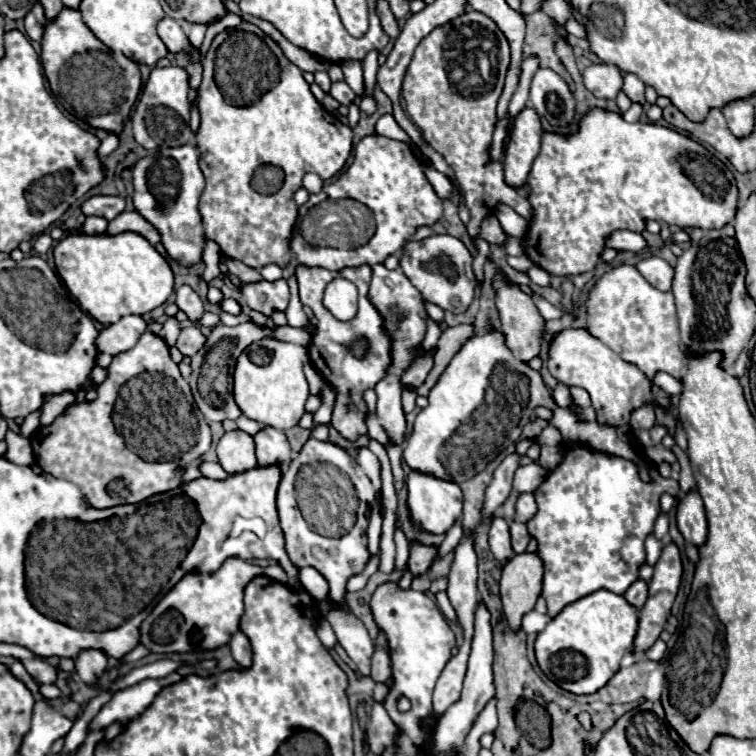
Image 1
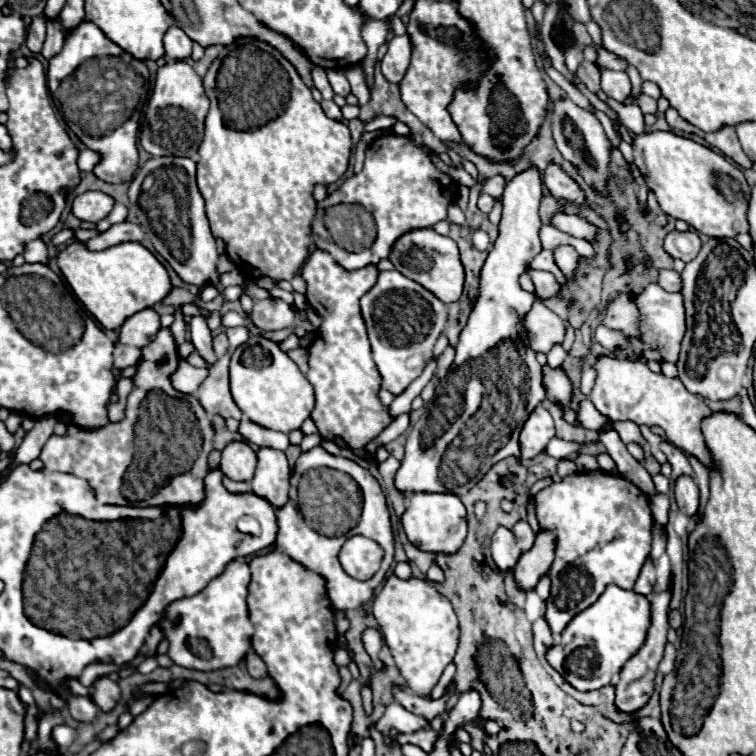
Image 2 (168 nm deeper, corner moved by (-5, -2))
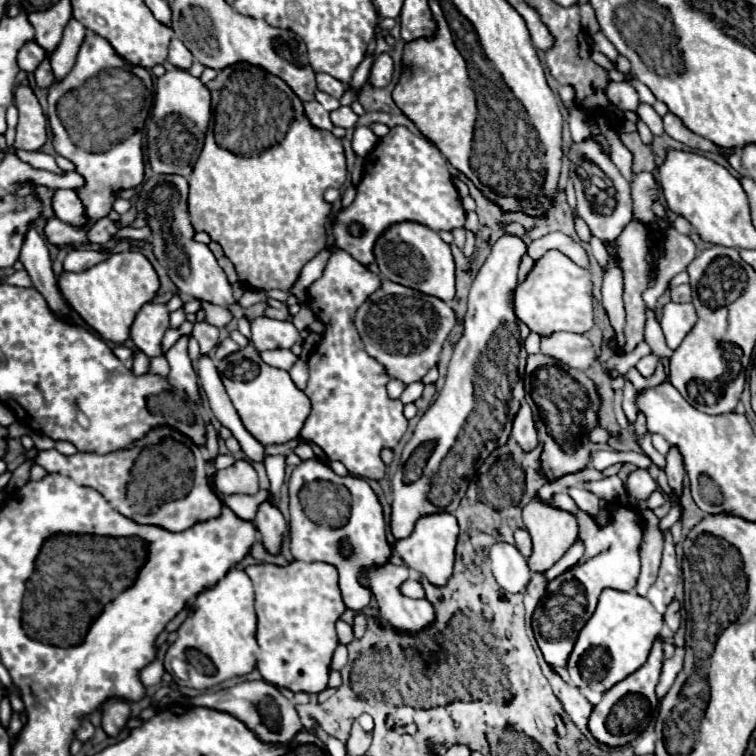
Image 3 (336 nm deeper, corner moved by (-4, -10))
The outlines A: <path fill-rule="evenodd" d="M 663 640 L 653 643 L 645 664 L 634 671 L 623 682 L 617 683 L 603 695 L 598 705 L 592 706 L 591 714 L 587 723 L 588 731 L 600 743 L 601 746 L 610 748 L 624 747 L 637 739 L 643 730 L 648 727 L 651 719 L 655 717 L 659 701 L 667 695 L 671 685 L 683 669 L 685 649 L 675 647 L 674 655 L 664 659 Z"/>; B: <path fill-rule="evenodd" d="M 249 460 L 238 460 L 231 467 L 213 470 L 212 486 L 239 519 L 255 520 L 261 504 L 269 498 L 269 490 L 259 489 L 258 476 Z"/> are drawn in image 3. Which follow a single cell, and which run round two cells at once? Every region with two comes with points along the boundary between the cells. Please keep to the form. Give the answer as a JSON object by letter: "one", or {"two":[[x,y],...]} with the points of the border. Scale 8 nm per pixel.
{"A":{"two":[[664,659],[661,662],[658,681],[655,685],[655,694],[660,699]]},"B":{"two":[[260,489],[253,494],[228,494],[223,499]]}}

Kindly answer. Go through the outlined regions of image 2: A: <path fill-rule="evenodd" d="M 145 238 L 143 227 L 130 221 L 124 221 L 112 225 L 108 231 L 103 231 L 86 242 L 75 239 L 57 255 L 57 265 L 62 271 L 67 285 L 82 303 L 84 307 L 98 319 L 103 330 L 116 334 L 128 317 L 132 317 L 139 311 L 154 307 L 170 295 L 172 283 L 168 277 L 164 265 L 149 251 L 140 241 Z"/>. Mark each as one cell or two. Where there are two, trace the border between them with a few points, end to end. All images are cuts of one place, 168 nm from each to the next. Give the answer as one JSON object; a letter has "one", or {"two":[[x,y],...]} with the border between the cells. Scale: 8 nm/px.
{"A":{"two":[[86,242],[85,244],[92,250],[101,250],[127,240],[139,242]]}}

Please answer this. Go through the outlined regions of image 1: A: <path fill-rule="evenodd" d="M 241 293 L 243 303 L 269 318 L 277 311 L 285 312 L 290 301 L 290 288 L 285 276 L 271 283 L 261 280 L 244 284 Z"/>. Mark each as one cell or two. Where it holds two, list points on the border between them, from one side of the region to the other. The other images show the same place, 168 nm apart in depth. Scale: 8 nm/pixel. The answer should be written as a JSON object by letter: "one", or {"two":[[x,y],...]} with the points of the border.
{"A":"one"}

